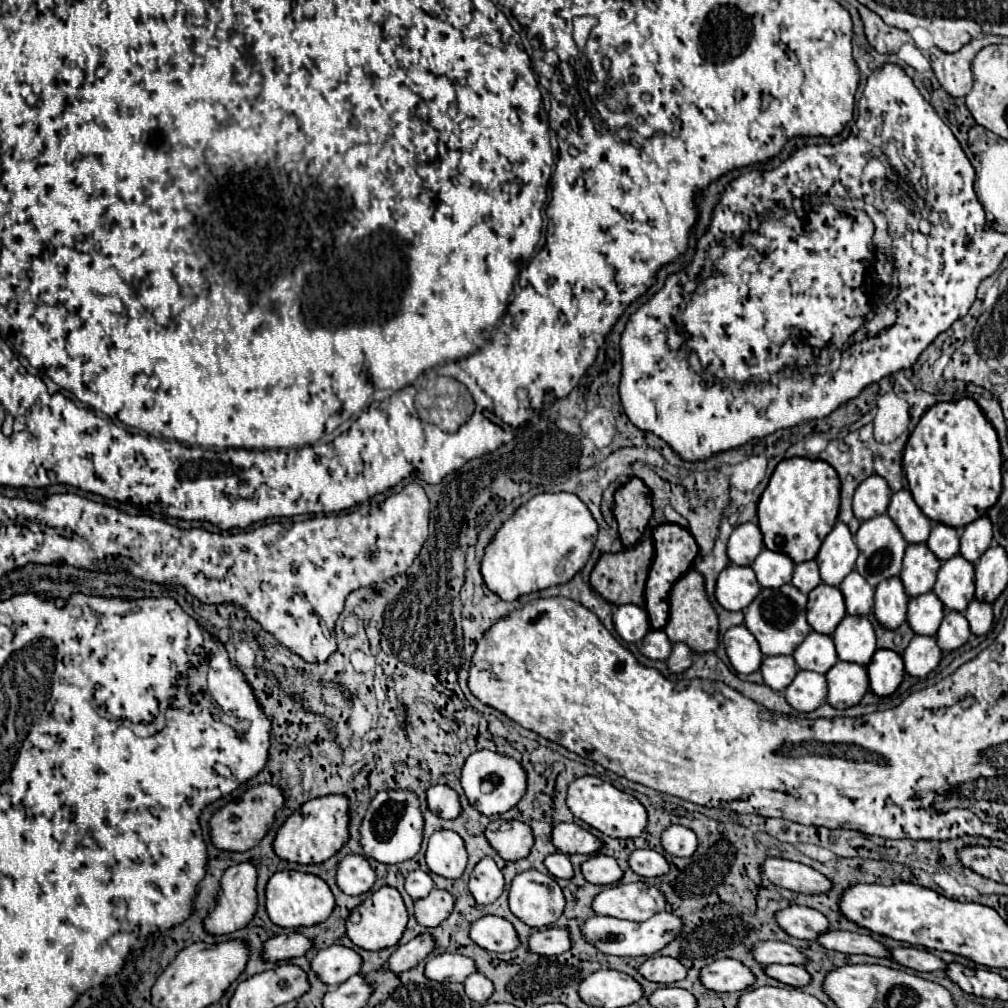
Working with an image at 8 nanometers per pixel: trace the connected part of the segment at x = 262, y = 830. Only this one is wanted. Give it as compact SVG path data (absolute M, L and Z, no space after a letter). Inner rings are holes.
M261 783L247 789L245 793L241 793L237 801L229 801L225 807L213 813L213 817L209 819L211 843L221 851L247 851L255 847L261 841L261 837L267 833L267 829L271 827L275 811L281 805L283 805L283 795L279 787Z

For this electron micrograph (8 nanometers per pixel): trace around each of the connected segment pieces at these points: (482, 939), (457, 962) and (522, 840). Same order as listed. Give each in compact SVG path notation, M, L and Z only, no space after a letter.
M487 915L487 917L481 917L479 921L475 921L471 925L469 937L481 949L497 951L497 953L513 951L519 945L519 939L517 939L513 925L507 923L505 919L493 917L493 915L491 917Z
M443 953L427 961L425 977L439 983L463 983L475 971L475 963L463 955Z
M491 821L485 829L485 839L505 861L517 861L529 855L533 835L531 827L519 821Z

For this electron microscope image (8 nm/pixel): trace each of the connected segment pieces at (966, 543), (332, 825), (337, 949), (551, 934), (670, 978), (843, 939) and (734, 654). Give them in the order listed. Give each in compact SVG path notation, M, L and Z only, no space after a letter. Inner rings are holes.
M981 517L975 523L969 523L961 533L959 555L965 561L975 563L989 549L991 537L993 537L993 531L991 531L991 521L987 517Z
M327 795L327 797L319 797L303 803L279 827L273 841L273 851L277 853L279 859L289 863L299 863L299 865L327 861L347 841L347 825L345 825L347 809L349 809L349 803L347 799L343 799L343 795Z
M329 945L311 961L311 971L329 987L341 985L351 975L357 975L361 971L361 957L343 945Z
M549 927L549 929L543 929L543 931L537 931L537 933L529 935L529 943L527 943L529 953L549 957L549 955L559 955L567 949L569 949L567 929Z
M647 957L645 963L641 963L637 971L647 981L655 981L655 983L663 983L663 985L681 981L687 975L685 967L673 957Z
M829 929L825 933L819 933L815 939L821 947L829 951L841 951L841 953L865 953L873 957L889 957L889 951L873 941L869 935L859 935L859 933L847 933L847 931L835 931Z
M743 625L731 627L723 635L723 645L725 645L727 657L737 673L749 675L759 669L759 665L761 665L759 643L755 643L755 637Z

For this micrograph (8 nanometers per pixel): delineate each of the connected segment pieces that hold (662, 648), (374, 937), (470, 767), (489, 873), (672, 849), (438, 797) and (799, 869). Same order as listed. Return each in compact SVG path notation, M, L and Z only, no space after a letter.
M649 631L645 635L645 639L641 641L641 653L647 657L647 659L657 659L657 661L663 661L667 659L667 655L671 653L671 643L667 639L667 635L663 635L663 631Z
M381 887L351 911L347 919L347 937L361 949L379 951L379 949L397 945L405 931L405 925L407 925L407 909L403 905L399 891L391 887Z
M485 749L485 751L473 753L465 761L463 773L461 773L461 785L463 785L465 797L469 799L469 803L477 805L477 811L481 815L491 817L491 815L501 815L509 811L523 797L527 779L525 779L525 771L519 767L515 759L507 759L505 755Z
M489 857L481 859L475 865L471 879L469 879L469 891L479 905L493 903L501 895L503 885L505 885L505 881L503 881L501 869Z
M669 825L661 835L661 847L673 857L691 857L697 849L697 837L683 825Z
M435 785L427 789L427 807L441 819L455 819L461 811L457 793L447 785Z
M767 857L761 865L761 873L777 887L785 887L797 893L823 893L831 889L831 881L819 871L779 857Z

